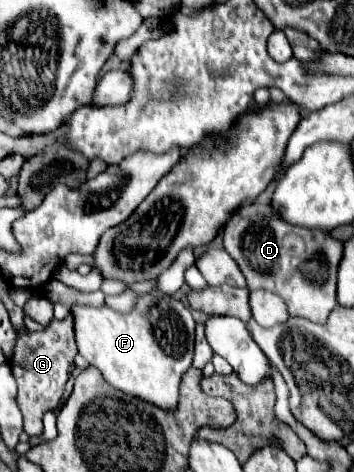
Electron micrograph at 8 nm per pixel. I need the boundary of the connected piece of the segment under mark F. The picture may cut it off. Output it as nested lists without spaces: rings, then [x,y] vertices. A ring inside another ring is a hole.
[[[163,292],[139,296],[129,314],[115,312],[107,304],[99,308],[75,304],[71,306],[71,314],[79,354],[89,364],[97,366],[113,388],[153,402],[159,408],[163,406],[163,410],[173,410],[177,406],[181,376],[193,360],[195,320],[187,310],[187,322],[181,322],[181,304],[177,304],[173,296]],[[151,310],[151,316],[161,316],[155,326],[149,322]]]

